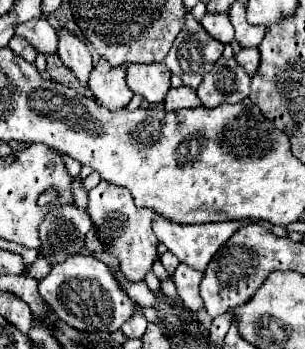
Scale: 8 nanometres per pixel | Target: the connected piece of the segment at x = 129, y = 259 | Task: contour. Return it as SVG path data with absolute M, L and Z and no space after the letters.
M99 183L95 189L89 191L87 213L93 219L95 229L99 231L99 239L107 245L107 253L115 255L121 263L121 271L131 281L143 281L145 273L151 271L153 261L157 255L157 237L151 231L151 219L155 211L147 207L135 207L131 193L123 187L115 187L109 183Z

